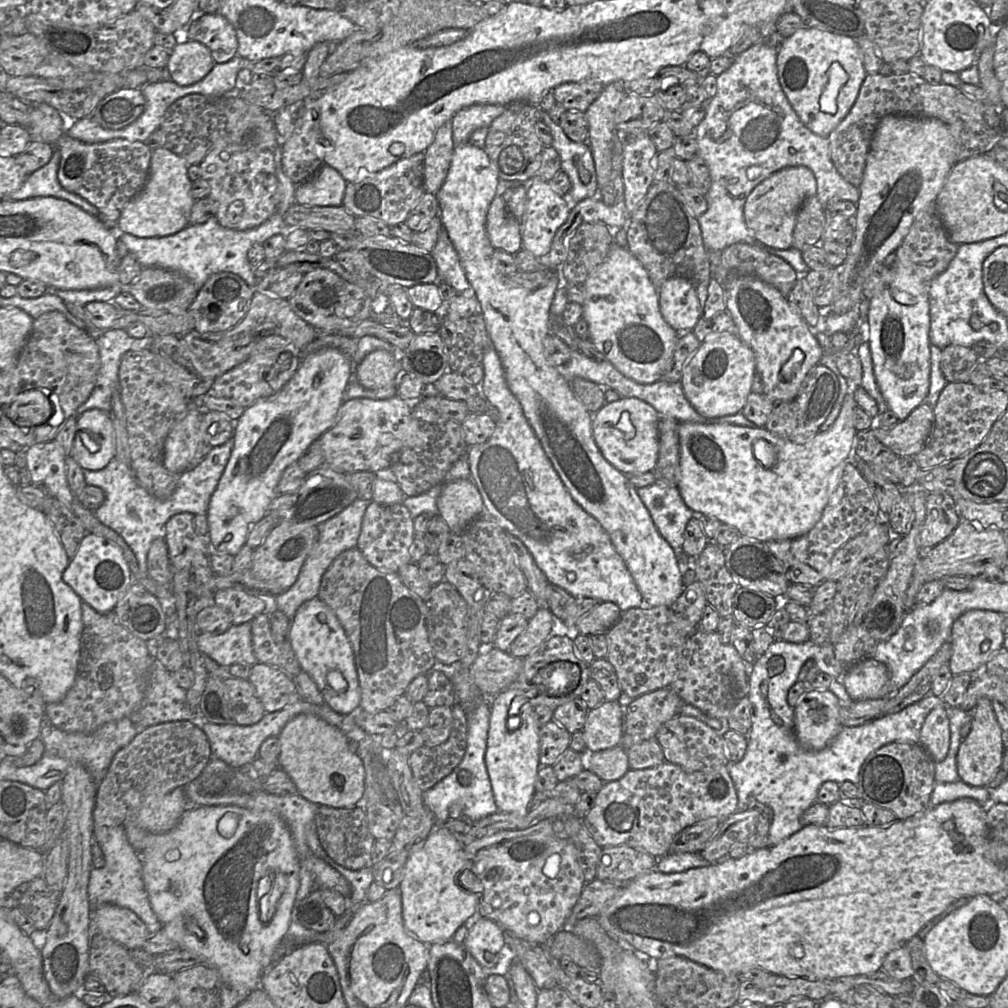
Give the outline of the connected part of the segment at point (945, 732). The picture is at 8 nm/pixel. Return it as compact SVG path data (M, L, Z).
M946 705L934 708L926 717L920 731L920 745L934 762L941 762L947 756L950 728Z

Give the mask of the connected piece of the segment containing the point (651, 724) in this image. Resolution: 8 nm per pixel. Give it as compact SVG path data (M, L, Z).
M669 686L631 699L624 708L622 746L656 738L659 728L680 714L681 697Z

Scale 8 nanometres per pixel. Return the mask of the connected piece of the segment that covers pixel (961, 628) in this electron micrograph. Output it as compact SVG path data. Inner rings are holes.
M969 610L954 621L949 640L952 644L952 655L948 663L953 676L977 670L1003 647L1003 618L1004 614L994 611Z

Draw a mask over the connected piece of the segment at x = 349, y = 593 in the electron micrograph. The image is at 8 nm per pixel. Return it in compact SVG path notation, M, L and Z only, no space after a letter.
M357 547L342 552L337 558L334 559L322 577L317 597L334 612L351 643L359 679L359 686L361 689L361 701L359 706L360 709L369 713L386 711L398 696L405 694L409 684L414 678L420 674L428 674L431 670L433 670L433 667L436 664L436 658L433 653L433 648L429 642L429 636L426 627L425 601L411 593L409 589L403 584L397 573L382 572L373 567L365 559Z

